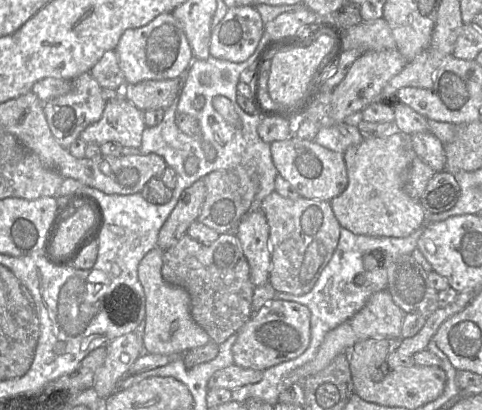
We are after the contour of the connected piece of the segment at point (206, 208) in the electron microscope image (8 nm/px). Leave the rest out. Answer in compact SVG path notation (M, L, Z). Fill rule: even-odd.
M238 165L213 171L202 178L206 197L198 220L219 234L230 232L236 222L246 214L260 188L260 177L254 167Z

